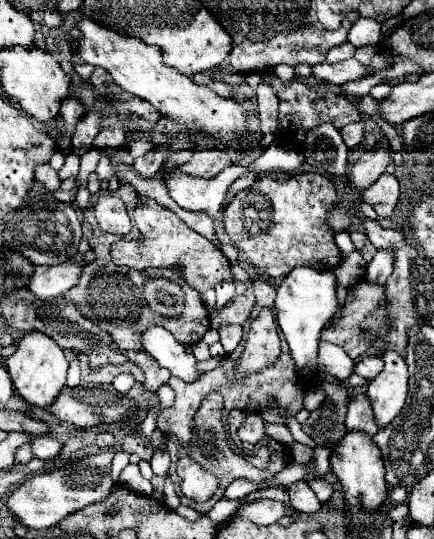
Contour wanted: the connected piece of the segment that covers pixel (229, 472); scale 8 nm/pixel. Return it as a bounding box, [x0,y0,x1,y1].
[189,392,289,502]

